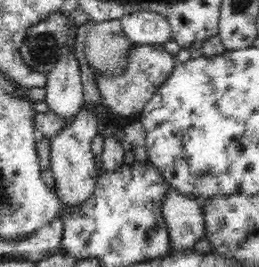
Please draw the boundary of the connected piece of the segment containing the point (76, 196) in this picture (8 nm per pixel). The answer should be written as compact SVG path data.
M91 105L91 107L92 110L90 108L81 109L76 114L71 126L65 126L49 139L49 145L51 145L50 169L55 179L53 189L57 193L62 207L79 207L91 198L97 184L99 171L95 167L96 154L92 151L91 143L93 137L99 134L97 128L99 119L95 115L98 106Z

